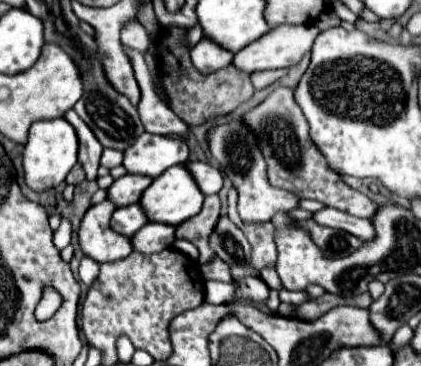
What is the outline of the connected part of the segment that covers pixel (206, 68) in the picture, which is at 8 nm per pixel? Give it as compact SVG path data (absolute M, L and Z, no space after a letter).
M201 38L201 42L191 48L191 62L199 72L209 74L229 66L233 62L233 54L217 46L217 42L209 42L209 38Z

